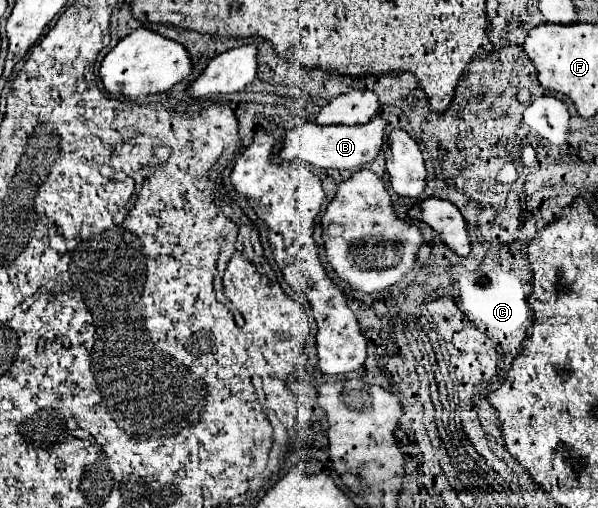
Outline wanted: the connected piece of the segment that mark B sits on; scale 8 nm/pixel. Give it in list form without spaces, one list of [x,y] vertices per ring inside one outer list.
[[[380,115],[374,117],[374,121],[368,121],[366,125],[358,125],[358,127],[348,127],[348,125],[322,127],[322,125],[306,121],[300,127],[290,129],[286,133],[286,139],[284,139],[284,145],[278,153],[278,157],[282,161],[292,161],[292,163],[296,163],[296,159],[300,159],[314,167],[356,169],[356,167],[362,167],[362,165],[374,161],[374,157],[380,151],[382,139],[384,139],[384,127],[386,127],[386,121]]]

